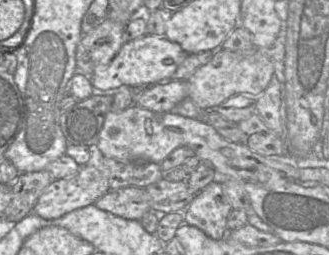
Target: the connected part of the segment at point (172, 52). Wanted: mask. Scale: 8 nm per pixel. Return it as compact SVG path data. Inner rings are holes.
M145 34L125 42L105 69L99 69L90 76L91 84L98 90L119 87L148 88L172 80L172 75L187 55L178 43L170 41L165 36Z

